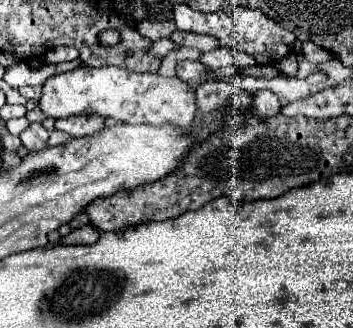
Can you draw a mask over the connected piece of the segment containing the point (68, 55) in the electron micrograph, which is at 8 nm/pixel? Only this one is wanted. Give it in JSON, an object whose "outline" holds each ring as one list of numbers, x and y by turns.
{"outline":[[56,47,48,51,48,63,60,63,60,61,74,61,78,59,78,51,74,47]]}

